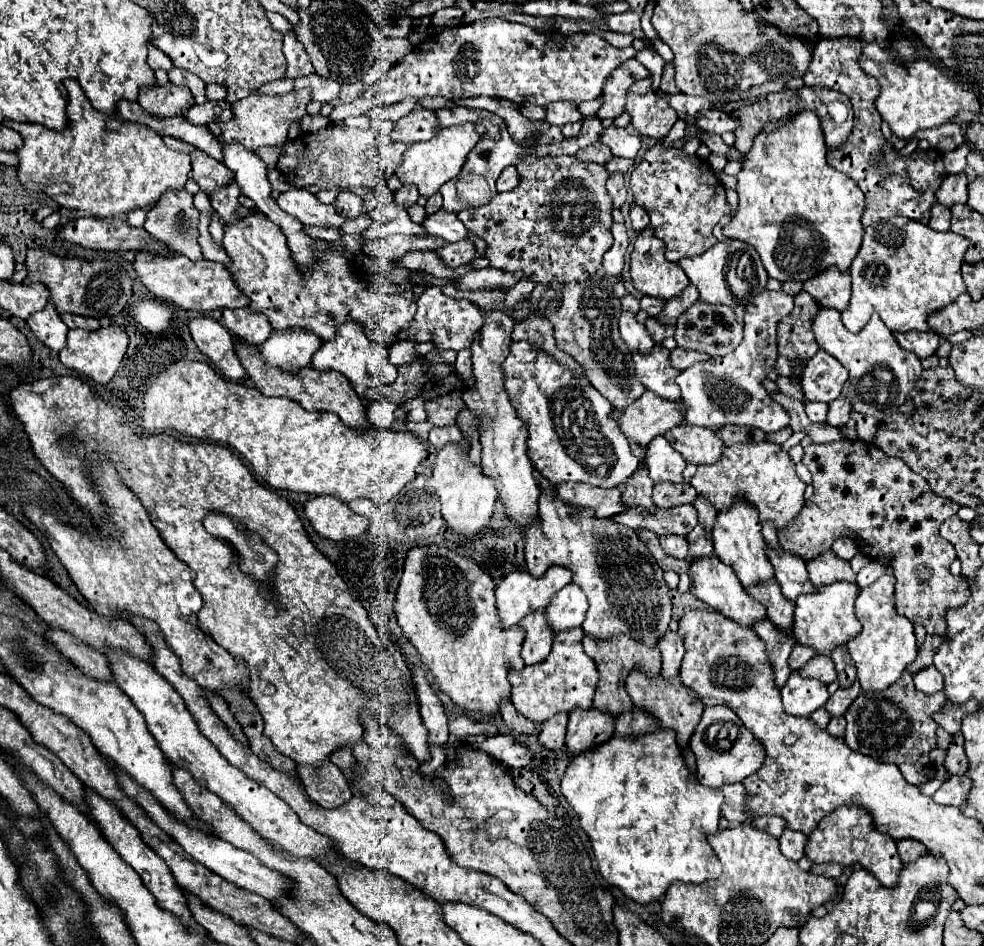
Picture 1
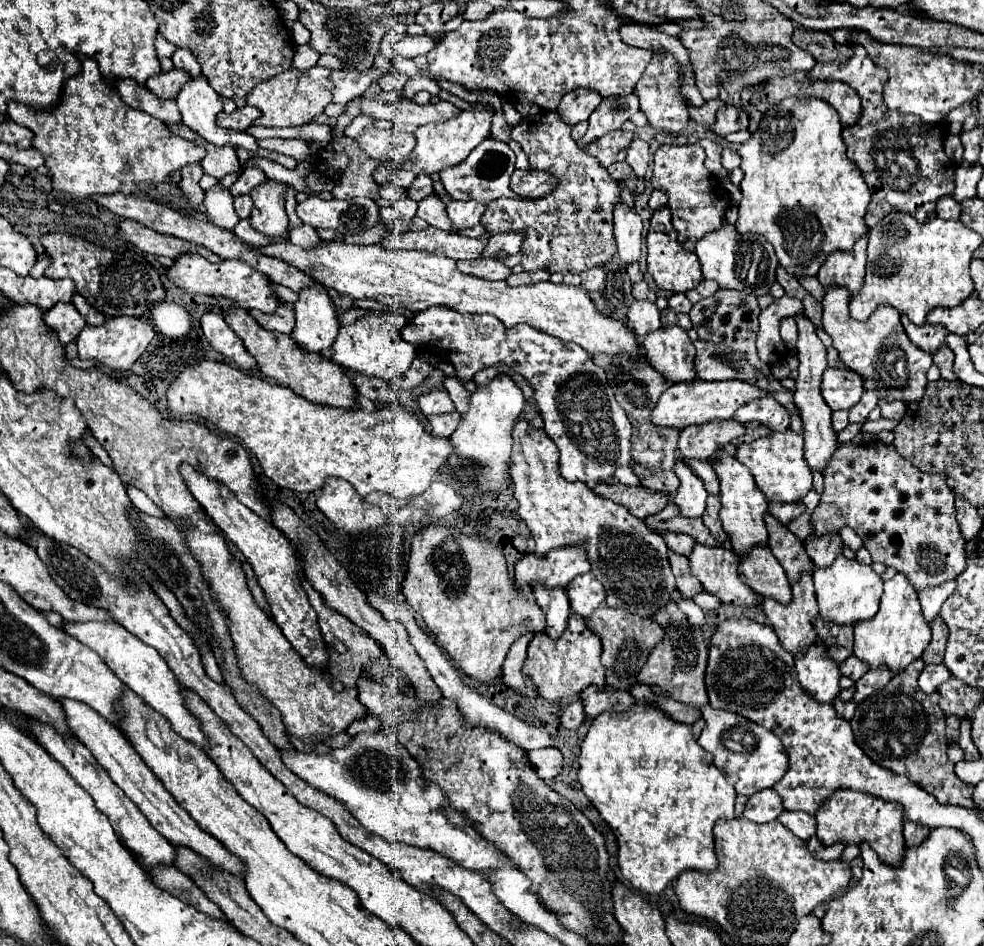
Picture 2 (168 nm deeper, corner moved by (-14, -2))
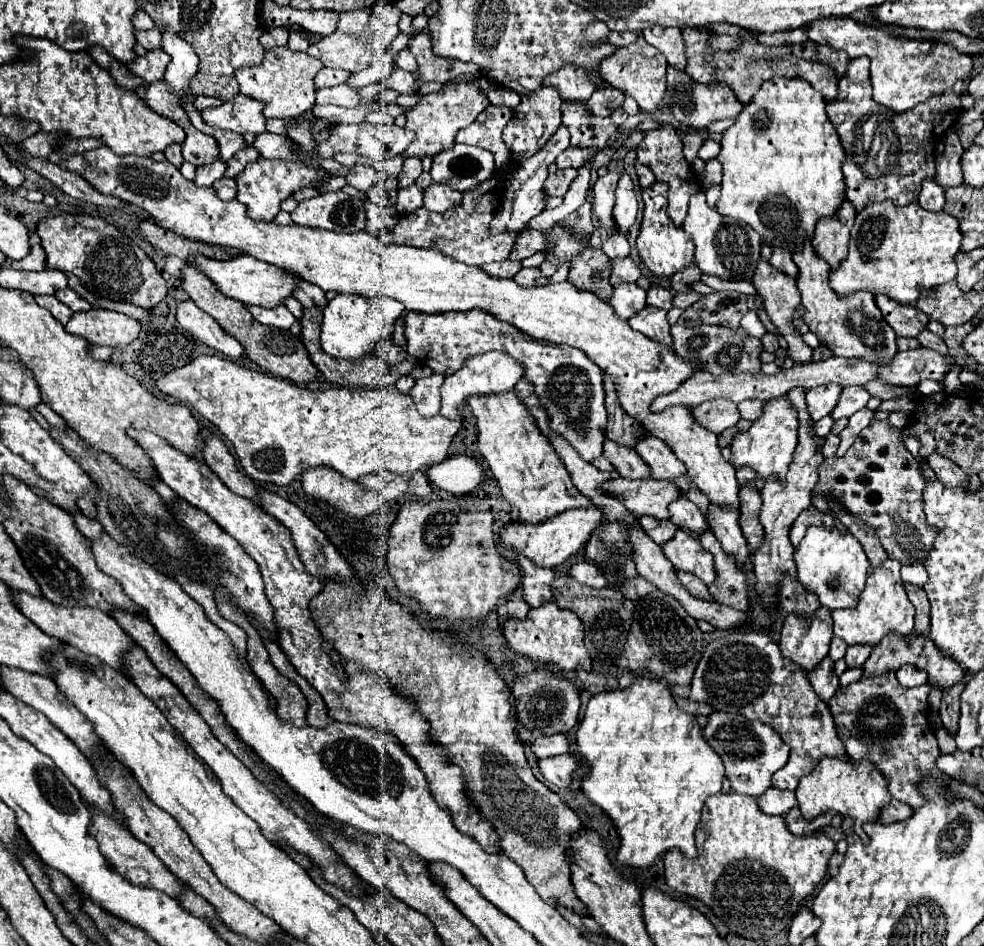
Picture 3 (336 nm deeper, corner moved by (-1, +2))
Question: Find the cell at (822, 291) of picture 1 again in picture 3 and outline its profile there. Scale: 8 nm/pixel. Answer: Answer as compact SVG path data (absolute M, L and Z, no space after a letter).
M845 200L833 218L821 218L817 222L815 234L813 234L813 248L819 258L823 258L831 270L837 270L839 264L847 256L849 248L849 230L855 222L855 210Z

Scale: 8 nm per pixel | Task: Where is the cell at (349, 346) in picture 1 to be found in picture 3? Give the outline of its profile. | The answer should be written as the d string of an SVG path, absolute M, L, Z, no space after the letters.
M337 294L323 312L321 346L333 358L361 360L375 352L377 344L393 334L393 322L401 316L405 306L395 298L361 298L351 294Z

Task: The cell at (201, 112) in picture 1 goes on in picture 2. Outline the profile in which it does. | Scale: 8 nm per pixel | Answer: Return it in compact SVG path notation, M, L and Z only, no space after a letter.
M244 106L244 108L236 108L232 114L222 112L216 120L218 126L222 128L232 128L232 130L240 130L244 132L246 128L250 128L254 124L254 120L258 120L262 114L260 110L256 110L254 106Z

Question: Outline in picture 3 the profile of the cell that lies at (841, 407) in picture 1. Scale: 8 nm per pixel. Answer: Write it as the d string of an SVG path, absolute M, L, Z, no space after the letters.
M849 386L849 388L843 388L843 394L837 402L837 406L833 408L831 416L833 420L839 420L843 416L853 416L857 410L865 408L867 400L869 400L869 392L863 388L863 386Z

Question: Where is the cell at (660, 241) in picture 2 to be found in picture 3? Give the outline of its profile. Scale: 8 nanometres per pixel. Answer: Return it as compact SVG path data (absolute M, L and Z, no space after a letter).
M655 182L649 190L643 190L643 222L637 236L637 252L647 270L657 278L671 278L673 274L681 272L693 262L693 242L683 232L683 228L677 228L673 220L667 216L667 188L661 182Z

